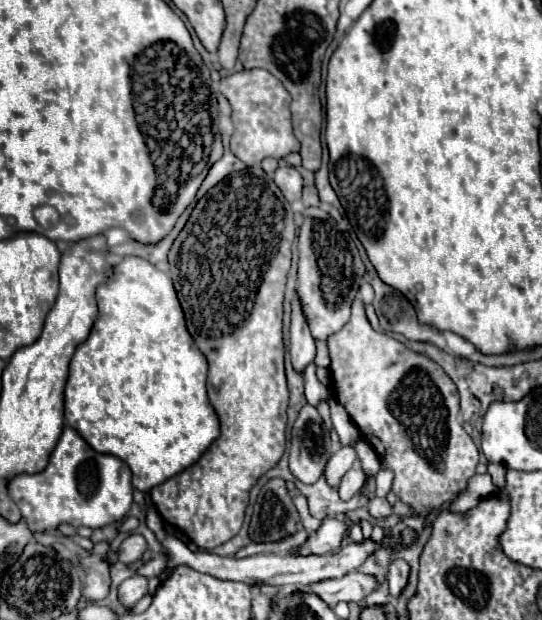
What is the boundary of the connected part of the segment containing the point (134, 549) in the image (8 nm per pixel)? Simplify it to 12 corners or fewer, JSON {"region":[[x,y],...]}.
{"region":[[133,533],[119,547],[121,563],[143,555],[143,535]]}

